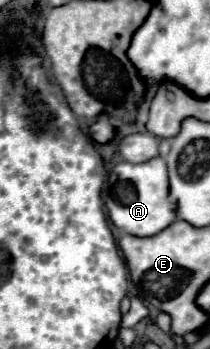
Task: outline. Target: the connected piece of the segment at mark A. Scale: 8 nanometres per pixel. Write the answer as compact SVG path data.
M162 157L138 165L118 163L108 181L112 185L112 193L106 197L108 217L120 231L134 237L152 237L176 219L176 201L170 197L168 169Z

